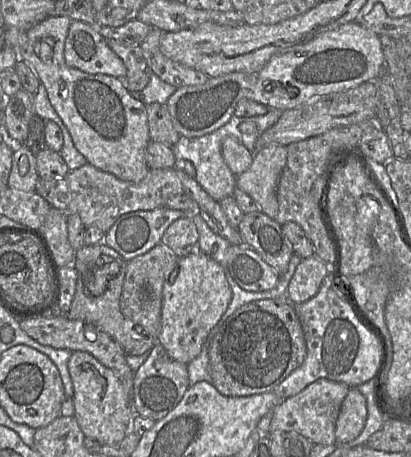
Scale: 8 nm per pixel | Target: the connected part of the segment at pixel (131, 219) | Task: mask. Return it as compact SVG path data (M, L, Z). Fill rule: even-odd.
M166 207L124 214L106 232L103 243L128 262L161 243L167 228L183 216L183 211Z

